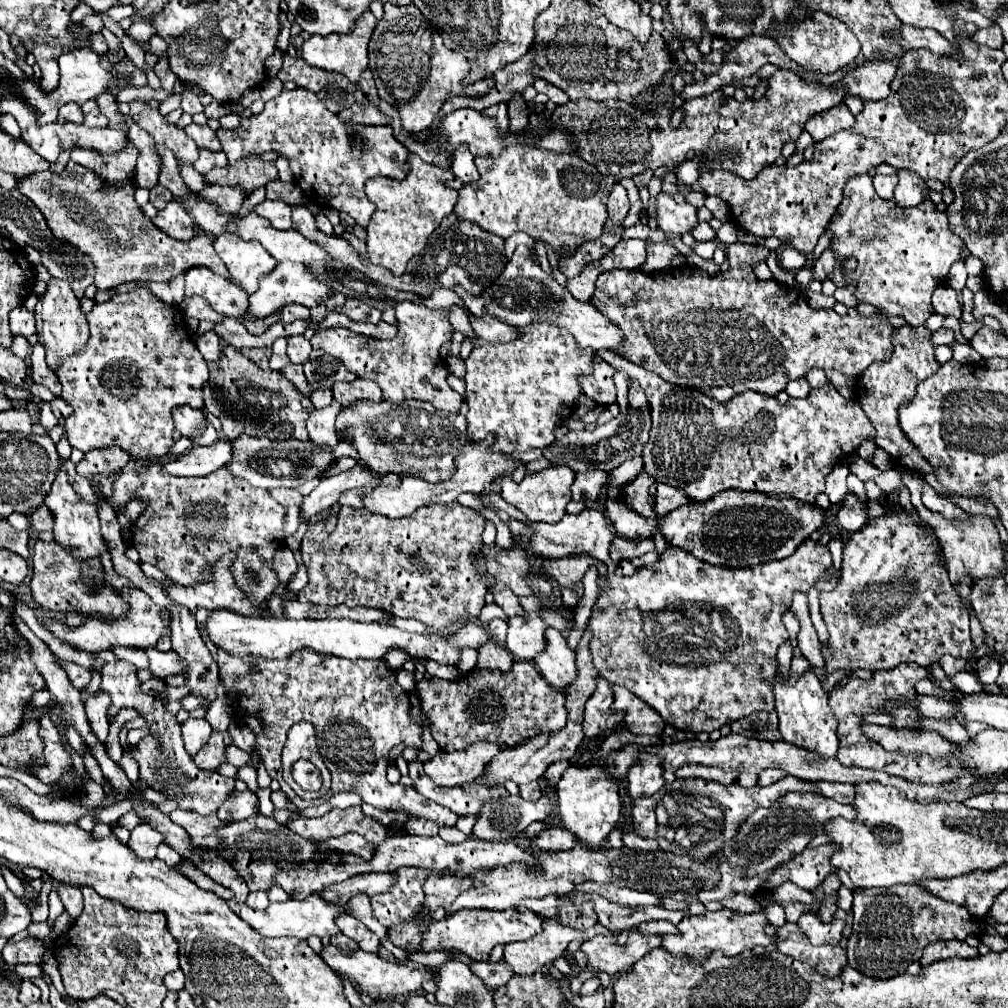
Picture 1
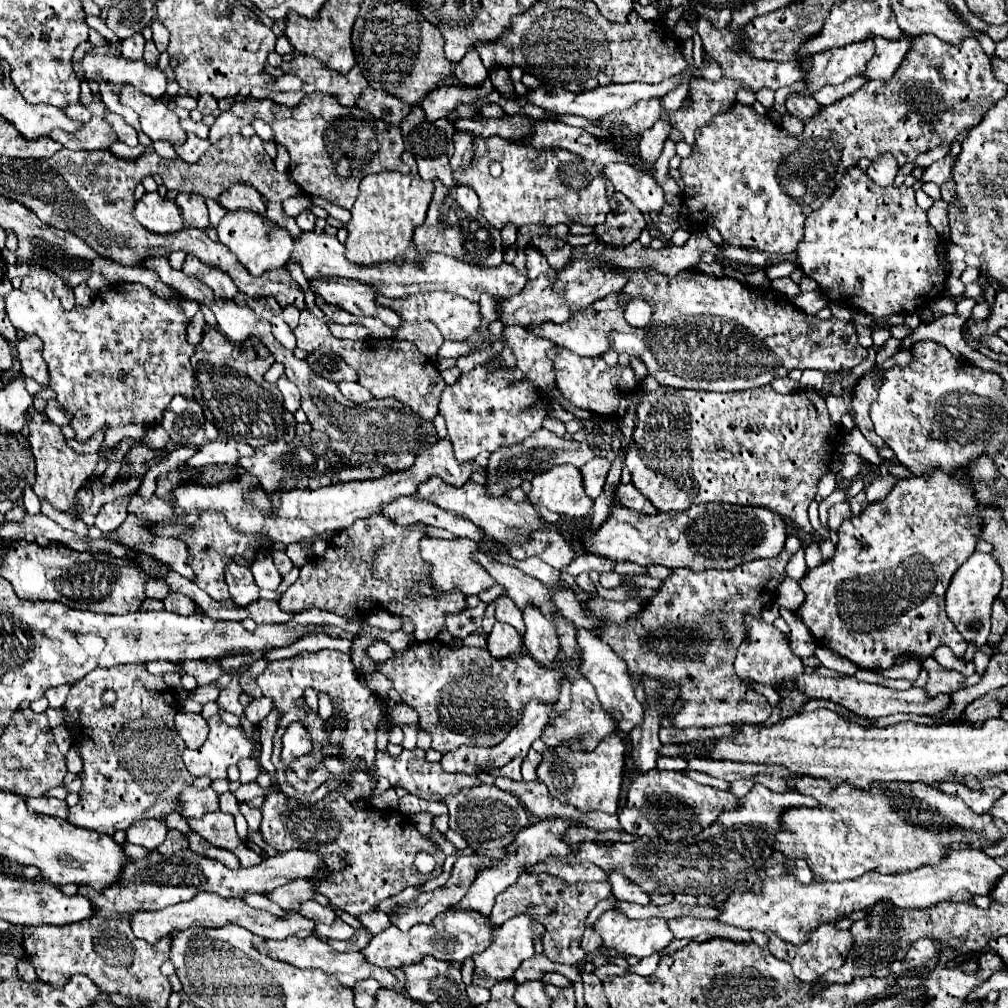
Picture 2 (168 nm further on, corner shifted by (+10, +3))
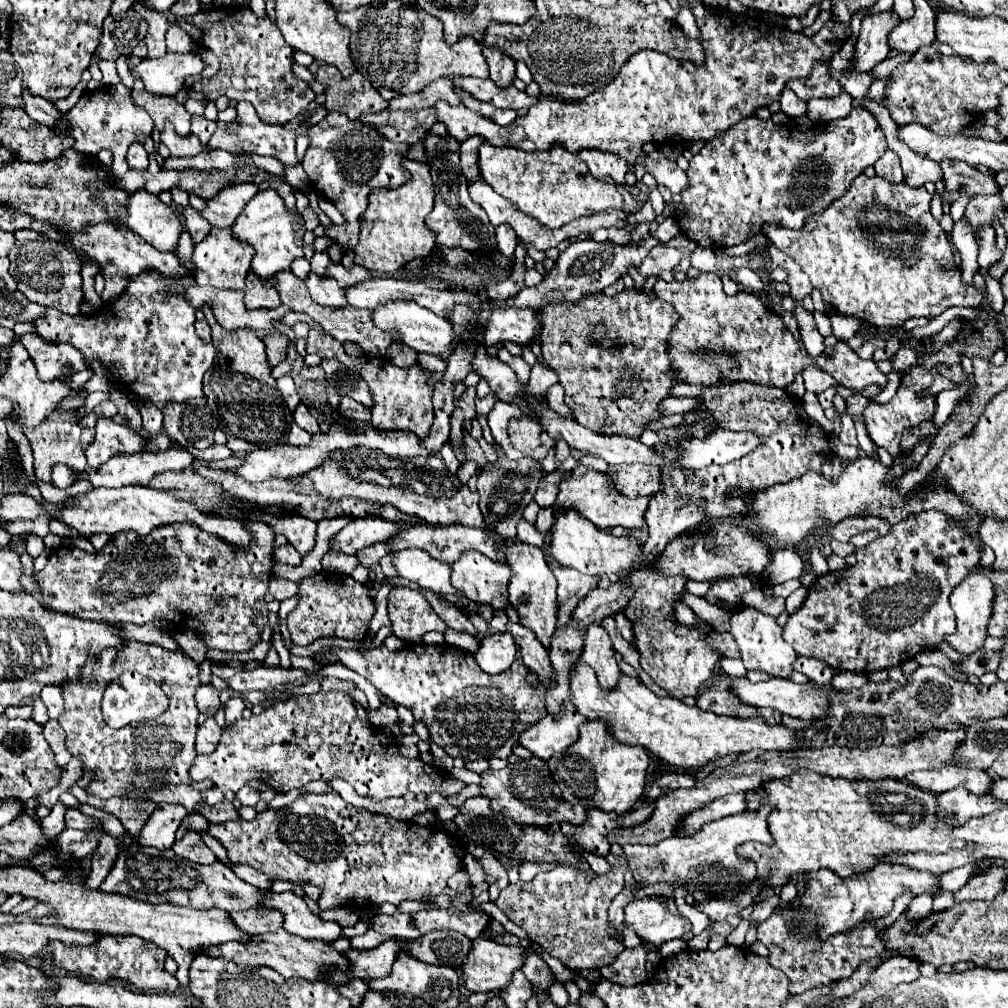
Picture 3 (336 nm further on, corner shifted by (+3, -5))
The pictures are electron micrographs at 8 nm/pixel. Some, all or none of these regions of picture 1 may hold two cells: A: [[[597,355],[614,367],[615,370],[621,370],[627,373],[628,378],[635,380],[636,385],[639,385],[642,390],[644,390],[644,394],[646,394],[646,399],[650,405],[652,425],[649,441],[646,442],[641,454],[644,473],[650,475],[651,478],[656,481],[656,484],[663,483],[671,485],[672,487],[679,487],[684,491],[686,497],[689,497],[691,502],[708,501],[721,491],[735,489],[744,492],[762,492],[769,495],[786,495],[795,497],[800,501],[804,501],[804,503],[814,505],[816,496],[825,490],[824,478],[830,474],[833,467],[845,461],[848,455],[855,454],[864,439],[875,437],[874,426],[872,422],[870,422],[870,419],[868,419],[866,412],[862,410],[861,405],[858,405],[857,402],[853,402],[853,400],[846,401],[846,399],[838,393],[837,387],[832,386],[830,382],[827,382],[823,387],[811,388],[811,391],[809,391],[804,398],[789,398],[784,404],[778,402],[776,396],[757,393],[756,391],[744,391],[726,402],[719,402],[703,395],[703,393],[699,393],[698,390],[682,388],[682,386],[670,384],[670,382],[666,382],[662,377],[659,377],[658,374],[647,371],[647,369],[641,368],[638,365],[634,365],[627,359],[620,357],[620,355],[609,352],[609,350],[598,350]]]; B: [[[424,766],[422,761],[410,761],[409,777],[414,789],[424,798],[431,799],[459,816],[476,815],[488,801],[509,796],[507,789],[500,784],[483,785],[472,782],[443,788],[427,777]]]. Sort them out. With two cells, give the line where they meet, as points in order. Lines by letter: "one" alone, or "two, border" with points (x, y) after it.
A: one
B: one

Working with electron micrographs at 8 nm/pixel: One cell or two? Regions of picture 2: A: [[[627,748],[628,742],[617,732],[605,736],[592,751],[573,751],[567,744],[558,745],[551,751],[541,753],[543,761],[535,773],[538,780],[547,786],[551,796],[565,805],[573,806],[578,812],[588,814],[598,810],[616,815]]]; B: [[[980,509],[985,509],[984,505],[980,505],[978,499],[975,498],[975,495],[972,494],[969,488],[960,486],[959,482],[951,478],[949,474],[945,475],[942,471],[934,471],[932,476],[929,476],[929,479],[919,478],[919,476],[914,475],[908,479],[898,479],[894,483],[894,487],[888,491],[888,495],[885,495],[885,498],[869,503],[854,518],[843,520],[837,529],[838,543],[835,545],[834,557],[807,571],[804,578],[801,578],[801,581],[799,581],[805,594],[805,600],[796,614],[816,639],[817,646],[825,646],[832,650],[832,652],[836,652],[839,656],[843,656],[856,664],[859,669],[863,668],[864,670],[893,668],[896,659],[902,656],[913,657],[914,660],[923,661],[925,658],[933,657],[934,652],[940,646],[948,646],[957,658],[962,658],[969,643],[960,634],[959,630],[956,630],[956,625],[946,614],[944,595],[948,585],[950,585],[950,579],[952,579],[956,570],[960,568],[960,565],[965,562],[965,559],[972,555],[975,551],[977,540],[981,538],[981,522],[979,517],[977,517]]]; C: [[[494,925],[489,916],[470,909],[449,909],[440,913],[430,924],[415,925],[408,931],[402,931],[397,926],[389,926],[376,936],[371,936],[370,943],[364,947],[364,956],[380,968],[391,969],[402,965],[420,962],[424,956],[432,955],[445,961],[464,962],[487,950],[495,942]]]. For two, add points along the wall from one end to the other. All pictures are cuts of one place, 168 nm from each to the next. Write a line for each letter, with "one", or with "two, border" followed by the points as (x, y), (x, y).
A: one
B: one
C: one

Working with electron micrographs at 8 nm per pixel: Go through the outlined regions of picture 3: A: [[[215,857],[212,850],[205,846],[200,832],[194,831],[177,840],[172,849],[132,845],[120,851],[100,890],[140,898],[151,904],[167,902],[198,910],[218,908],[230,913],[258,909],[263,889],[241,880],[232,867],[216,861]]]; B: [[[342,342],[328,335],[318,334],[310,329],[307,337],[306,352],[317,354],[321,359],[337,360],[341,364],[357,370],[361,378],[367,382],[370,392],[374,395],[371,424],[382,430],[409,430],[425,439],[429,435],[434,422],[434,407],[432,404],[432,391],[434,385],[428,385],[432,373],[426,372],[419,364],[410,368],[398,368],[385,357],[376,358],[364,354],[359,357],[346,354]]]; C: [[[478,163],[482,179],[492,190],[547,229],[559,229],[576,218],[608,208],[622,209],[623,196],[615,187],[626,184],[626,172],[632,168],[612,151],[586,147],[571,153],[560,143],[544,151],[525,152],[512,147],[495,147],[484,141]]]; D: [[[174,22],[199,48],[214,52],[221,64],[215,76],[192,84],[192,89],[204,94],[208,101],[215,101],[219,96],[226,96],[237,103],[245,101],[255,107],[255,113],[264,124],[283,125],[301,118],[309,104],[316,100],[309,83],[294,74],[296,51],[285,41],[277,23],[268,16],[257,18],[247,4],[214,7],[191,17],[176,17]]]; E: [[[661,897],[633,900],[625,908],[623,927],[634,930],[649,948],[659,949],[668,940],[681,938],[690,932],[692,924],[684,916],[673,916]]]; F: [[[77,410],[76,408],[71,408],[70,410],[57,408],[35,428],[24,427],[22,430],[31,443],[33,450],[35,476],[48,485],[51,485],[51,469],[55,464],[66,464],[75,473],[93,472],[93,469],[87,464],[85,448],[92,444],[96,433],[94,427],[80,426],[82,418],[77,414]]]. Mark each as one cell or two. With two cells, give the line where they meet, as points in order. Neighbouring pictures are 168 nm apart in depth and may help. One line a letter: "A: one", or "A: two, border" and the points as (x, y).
A: two, border (172, 848), (176, 853), (196, 864), (215, 862)
B: one
C: two, border (576, 153), (593, 176), (600, 179), (610, 178), (616, 184)
D: one
E: one
F: one

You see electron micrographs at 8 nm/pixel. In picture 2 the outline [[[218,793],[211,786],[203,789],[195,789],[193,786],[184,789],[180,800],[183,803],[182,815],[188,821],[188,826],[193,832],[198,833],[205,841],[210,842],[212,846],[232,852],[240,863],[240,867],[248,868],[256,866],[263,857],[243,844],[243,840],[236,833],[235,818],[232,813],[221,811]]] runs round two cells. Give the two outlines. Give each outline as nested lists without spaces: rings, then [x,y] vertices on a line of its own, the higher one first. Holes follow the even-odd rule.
[[[193,786],[184,789],[180,800],[183,803],[181,817],[203,818],[210,812],[221,811],[218,793],[211,786],[203,789],[195,789]]]
[[[216,811],[205,814],[203,818],[186,818],[188,826],[212,846],[232,852],[240,867],[256,866],[263,857],[243,844],[236,833],[235,818],[232,813]]]

